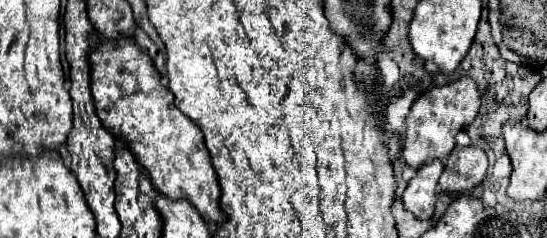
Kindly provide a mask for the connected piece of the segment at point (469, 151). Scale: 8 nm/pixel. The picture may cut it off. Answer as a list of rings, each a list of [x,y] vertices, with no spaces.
[[[456,146],[446,160],[438,186],[440,190],[450,194],[470,192],[484,180],[486,170],[488,170],[488,158],[482,148]]]

